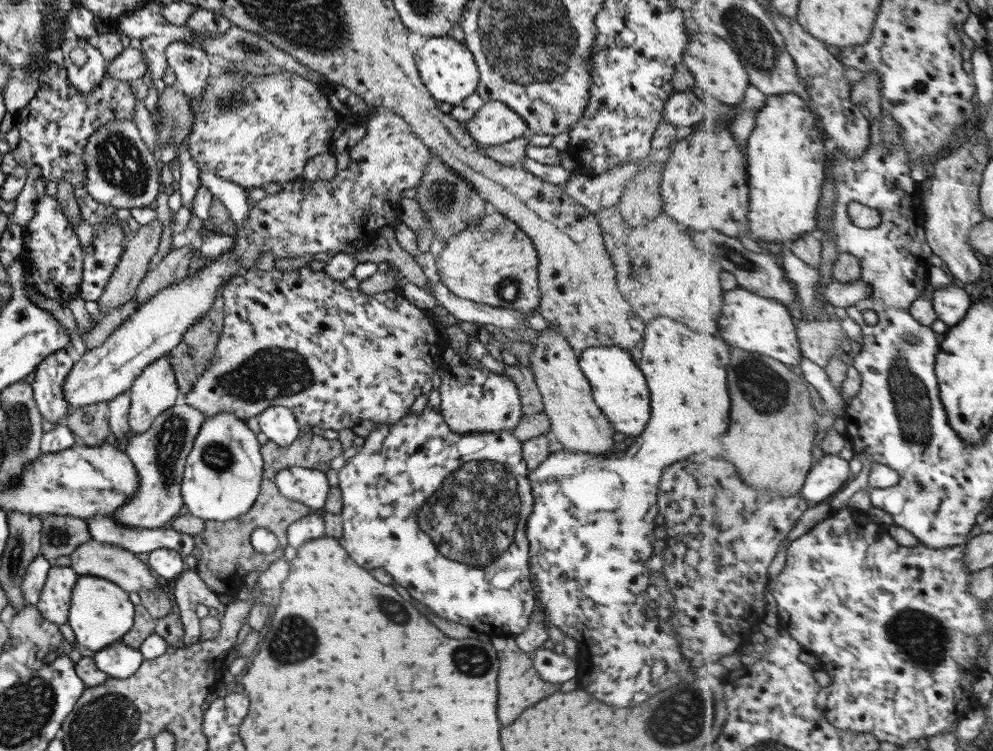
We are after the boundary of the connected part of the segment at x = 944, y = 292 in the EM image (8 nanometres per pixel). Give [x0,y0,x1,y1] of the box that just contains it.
[933,285,975,328]

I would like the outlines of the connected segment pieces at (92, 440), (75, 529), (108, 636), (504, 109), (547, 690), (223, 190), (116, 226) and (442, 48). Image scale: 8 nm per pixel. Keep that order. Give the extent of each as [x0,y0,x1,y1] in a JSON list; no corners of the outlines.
[[67,402,111,447],[41,515,91,565],[68,575,135,652],[464,100,528,149],[492,636,560,724],[200,169,251,229],[79,216,130,301],[415,34,479,104]]

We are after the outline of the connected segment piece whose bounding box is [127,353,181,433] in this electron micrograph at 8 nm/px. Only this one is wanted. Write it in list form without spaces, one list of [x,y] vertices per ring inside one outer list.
[[[169,353],[147,366],[129,389],[131,405],[127,416],[128,428],[142,433],[164,410],[171,409],[179,402],[181,392]]]

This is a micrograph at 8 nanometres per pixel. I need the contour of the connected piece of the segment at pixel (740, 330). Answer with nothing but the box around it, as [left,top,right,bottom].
[720,286,805,366]

